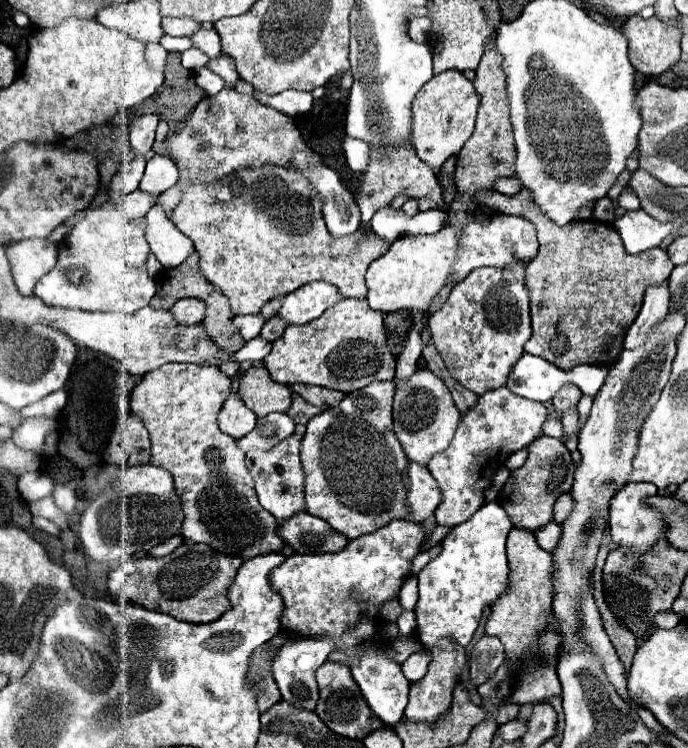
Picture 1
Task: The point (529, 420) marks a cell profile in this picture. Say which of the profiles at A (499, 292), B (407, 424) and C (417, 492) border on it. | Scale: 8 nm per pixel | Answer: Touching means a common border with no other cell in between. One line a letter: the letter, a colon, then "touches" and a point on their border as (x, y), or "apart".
A: touches (490, 390)
B: touches (448, 445)
C: touches (438, 486)

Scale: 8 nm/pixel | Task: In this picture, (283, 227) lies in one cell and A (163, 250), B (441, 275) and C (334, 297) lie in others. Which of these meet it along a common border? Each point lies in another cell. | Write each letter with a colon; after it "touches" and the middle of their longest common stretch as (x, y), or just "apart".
A: touches (181, 232)
B: touches (368, 267)
C: touches (317, 280)

